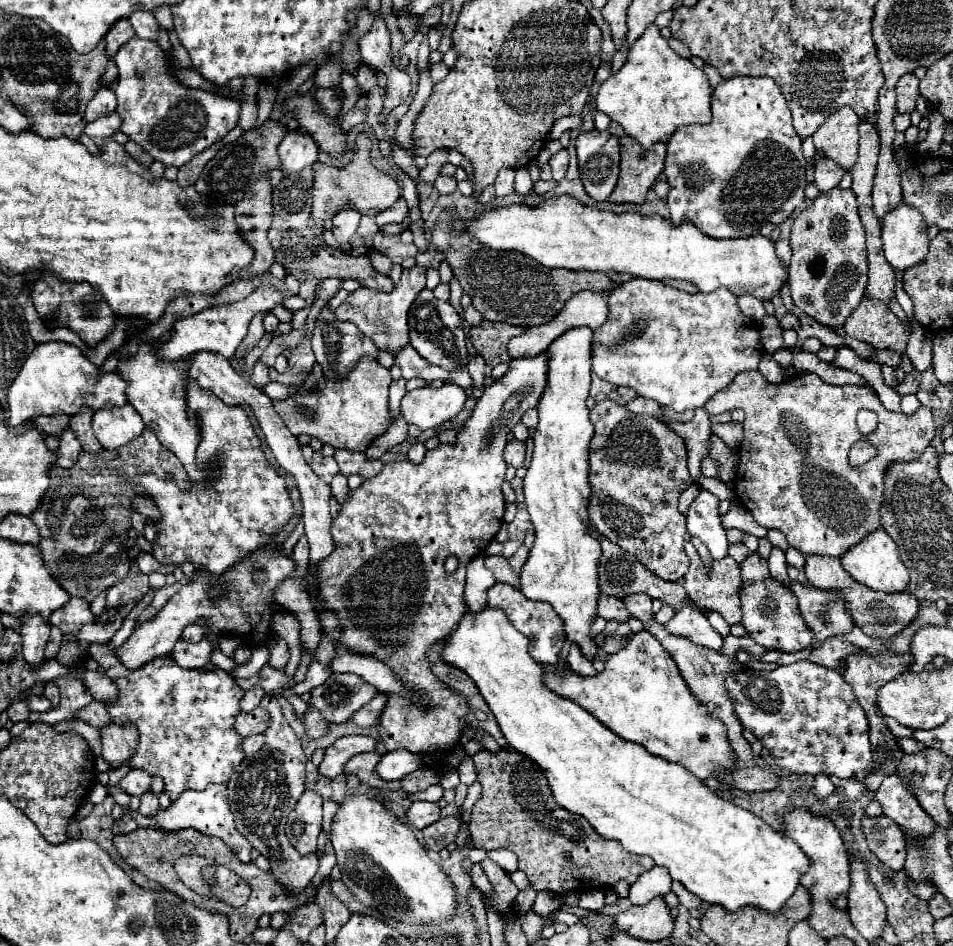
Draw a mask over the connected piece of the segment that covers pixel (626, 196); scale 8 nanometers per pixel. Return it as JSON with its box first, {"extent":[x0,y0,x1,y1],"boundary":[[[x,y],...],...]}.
{"extent":[609,123,665,203],"boundary":[[[611,123],[609,131],[621,135],[621,171],[615,191],[609,201],[613,203],[643,203],[649,187],[655,183],[657,175],[663,171],[665,143],[653,143],[649,149],[643,149],[635,139],[627,137],[621,125]]]}

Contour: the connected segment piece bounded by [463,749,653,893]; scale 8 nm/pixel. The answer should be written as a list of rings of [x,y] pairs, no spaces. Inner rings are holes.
[[[483,749],[471,759],[475,761],[479,781],[469,785],[469,793],[463,803],[463,823],[471,817],[469,833],[473,845],[487,851],[507,847],[517,853],[519,869],[529,877],[535,891],[549,889],[563,893],[573,889],[581,893],[587,889],[613,887],[619,879],[635,883],[641,873],[653,867],[651,857],[637,857],[625,851],[619,841],[603,839],[581,815],[571,815],[561,809],[553,801],[549,783],[541,769],[537,769],[537,763],[529,761],[523,753],[517,753],[515,749],[499,749],[497,753]]]

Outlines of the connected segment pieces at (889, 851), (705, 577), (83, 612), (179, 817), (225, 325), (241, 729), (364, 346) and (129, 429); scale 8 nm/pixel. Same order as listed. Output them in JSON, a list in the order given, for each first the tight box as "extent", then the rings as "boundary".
[{"extent":[861,815,905,871],"boundary":[[[881,815],[881,817],[863,817],[861,827],[867,839],[869,849],[875,853],[875,857],[885,863],[893,871],[901,871],[905,863],[905,837],[901,827]]]},{"extent":[683,543,743,625],"boundary":[[[685,543],[685,551],[687,551],[689,559],[691,559],[689,571],[687,571],[685,577],[683,577],[683,587],[685,587],[685,591],[689,593],[689,599],[691,599],[697,607],[701,607],[701,609],[707,607],[707,609],[711,609],[711,611],[721,613],[729,625],[739,623],[739,621],[741,621],[739,589],[741,589],[741,585],[743,585],[743,583],[741,583],[739,563],[737,563],[733,557],[725,555],[721,561],[713,561],[711,567],[707,567],[707,565],[701,561],[697,549],[695,549],[691,543]]]},{"extent":[51,597,99,637],"boundary":[[[71,597],[63,607],[59,607],[57,611],[51,613],[51,625],[59,627],[63,631],[63,635],[67,637],[77,637],[77,633],[81,631],[83,625],[91,625],[97,623],[99,617],[95,617],[89,609],[89,603],[81,597]]]},{"extent":[151,785,251,863],"boundary":[[[209,785],[205,791],[191,791],[191,789],[187,789],[185,793],[181,793],[181,797],[177,797],[177,801],[171,801],[171,805],[167,809],[157,809],[157,813],[151,819],[163,831],[179,831],[179,829],[193,827],[193,829],[197,829],[201,833],[217,835],[233,849],[233,853],[239,857],[239,861],[251,863],[251,845],[235,829],[233,815],[229,811],[229,803],[227,803],[227,787],[225,785]]]},{"extent":[157,285,285,361],"boundary":[[[261,285],[259,289],[255,289],[247,299],[243,301],[237,301],[237,303],[231,303],[231,305],[223,305],[223,307],[209,307],[193,317],[187,317],[187,319],[181,319],[177,321],[173,327],[175,327],[175,335],[169,337],[165,343],[161,343],[159,351],[157,351],[157,357],[161,361],[179,361],[179,359],[185,359],[189,357],[191,353],[197,353],[201,349],[207,349],[207,351],[217,351],[221,353],[223,357],[231,359],[237,345],[241,343],[241,339],[247,335],[247,327],[249,327],[249,321],[259,313],[267,313],[271,311],[275,305],[281,305],[285,301],[285,295],[273,287],[273,285]]]},{"extent":[233,707,269,739],"boundary":[[[257,707],[253,713],[239,713],[235,719],[235,725],[233,725],[233,729],[243,739],[253,733],[265,733],[267,727],[269,727],[269,715],[261,707]]]},{"extent":[311,305,377,379],"boundary":[[[325,305],[321,309],[321,313],[319,313],[317,321],[315,321],[311,345],[313,345],[313,353],[317,357],[317,363],[323,367],[323,373],[329,379],[345,377],[345,373],[357,363],[357,359],[361,355],[377,357],[377,347],[373,345],[373,341],[369,341],[369,337],[365,337],[353,323],[337,321],[337,317],[335,317],[335,313],[333,313],[333,309],[329,305]]]},{"extent":[93,403,145,449],"boundary":[[[125,403],[117,409],[99,409],[93,413],[93,433],[103,449],[117,449],[141,435],[145,423],[139,413]]]}]

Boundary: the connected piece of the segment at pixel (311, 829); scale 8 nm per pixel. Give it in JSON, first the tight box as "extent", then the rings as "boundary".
{"extent":[287,791,323,855],"boundary":[[[305,791],[297,801],[295,809],[287,817],[287,837],[291,845],[301,853],[307,855],[317,851],[317,837],[321,831],[321,817],[323,817],[323,799],[315,791]]]}

